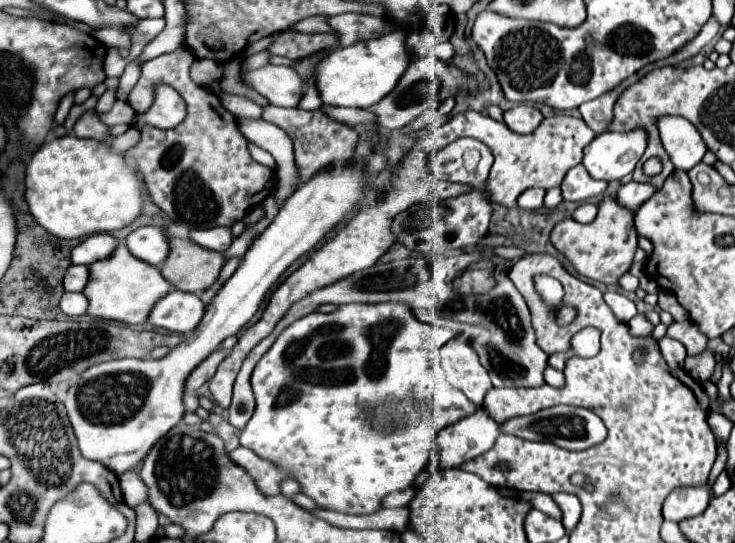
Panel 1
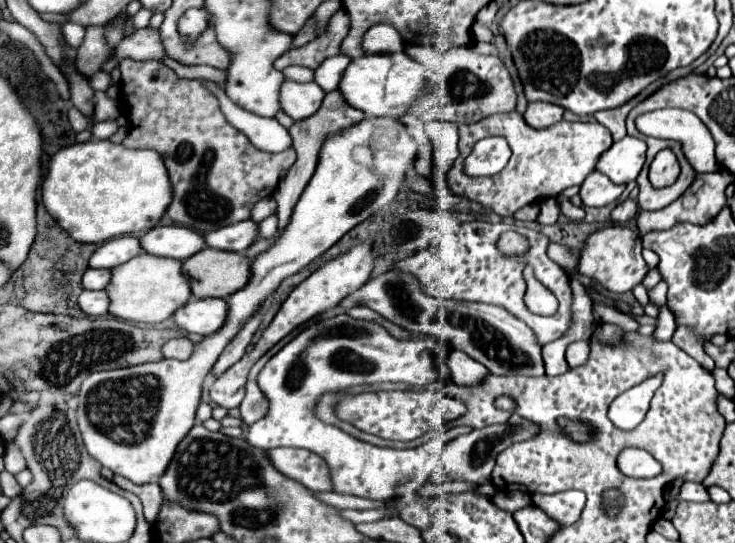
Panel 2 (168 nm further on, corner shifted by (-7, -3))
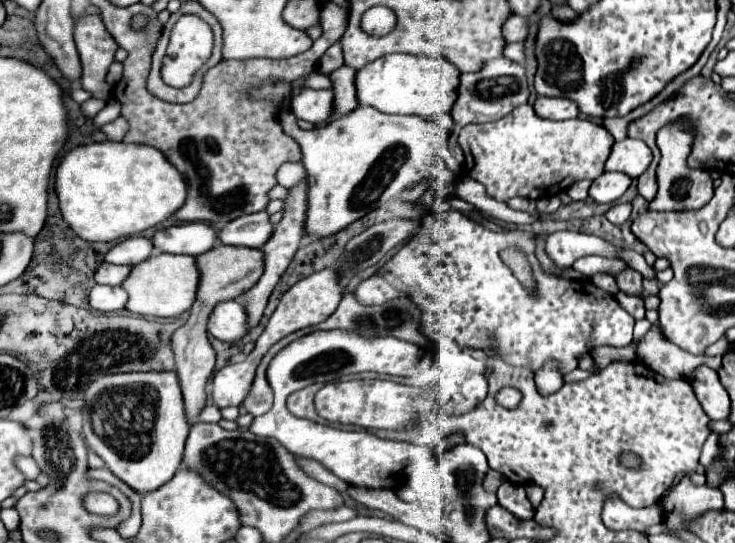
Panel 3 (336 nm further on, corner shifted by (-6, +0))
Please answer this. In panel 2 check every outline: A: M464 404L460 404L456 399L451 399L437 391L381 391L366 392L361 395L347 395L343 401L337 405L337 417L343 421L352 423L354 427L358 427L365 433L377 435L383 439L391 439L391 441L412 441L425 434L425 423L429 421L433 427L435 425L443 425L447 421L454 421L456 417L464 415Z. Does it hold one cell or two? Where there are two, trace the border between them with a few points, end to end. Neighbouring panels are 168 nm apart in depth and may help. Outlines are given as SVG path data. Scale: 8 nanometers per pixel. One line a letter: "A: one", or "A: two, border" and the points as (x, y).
A: one

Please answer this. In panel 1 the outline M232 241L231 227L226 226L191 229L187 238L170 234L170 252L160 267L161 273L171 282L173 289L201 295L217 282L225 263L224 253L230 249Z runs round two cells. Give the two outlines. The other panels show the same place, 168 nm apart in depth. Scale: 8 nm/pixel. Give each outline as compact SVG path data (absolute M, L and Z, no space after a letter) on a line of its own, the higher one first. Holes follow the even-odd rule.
M217 226L207 227L207 229L191 229L187 238L203 246L204 249L226 253L232 245L233 234L231 227Z
M171 234L169 235L169 243L169 256L166 257L160 270L164 278L171 282L173 289L201 295L217 282L225 263L224 253L204 249L203 246L197 245L189 238Z

